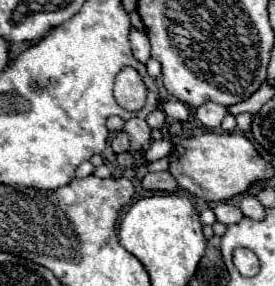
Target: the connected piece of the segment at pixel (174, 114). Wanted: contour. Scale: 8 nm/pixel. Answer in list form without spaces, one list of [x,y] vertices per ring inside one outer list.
[[[177,99],[162,101],[164,113],[174,120],[185,122],[188,120],[189,113],[187,106]]]

